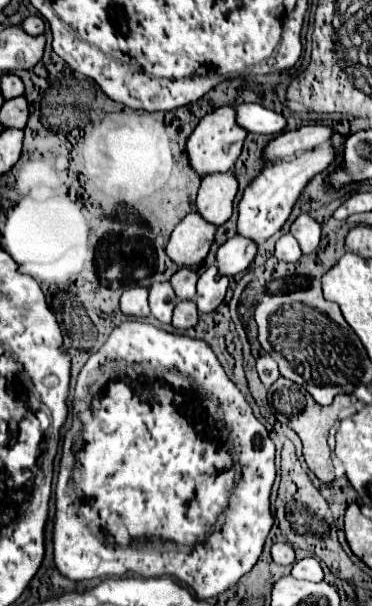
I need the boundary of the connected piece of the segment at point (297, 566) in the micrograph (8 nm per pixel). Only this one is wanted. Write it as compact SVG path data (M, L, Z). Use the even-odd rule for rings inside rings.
M302 558L302 560L296 560L290 574L292 574L294 578L310 580L310 582L320 582L320 580L324 578L322 566L320 566L320 562L318 562L316 558Z

